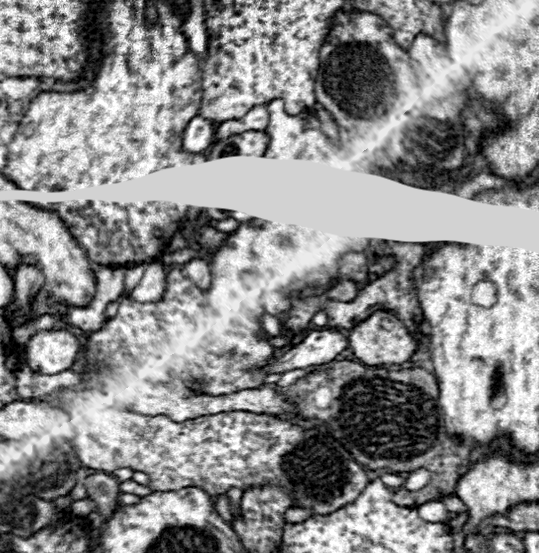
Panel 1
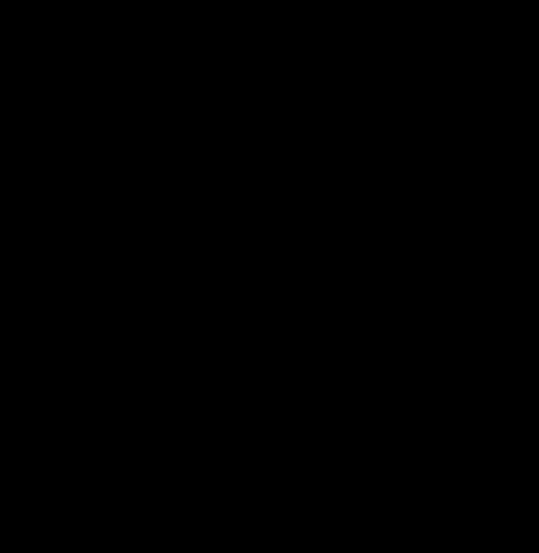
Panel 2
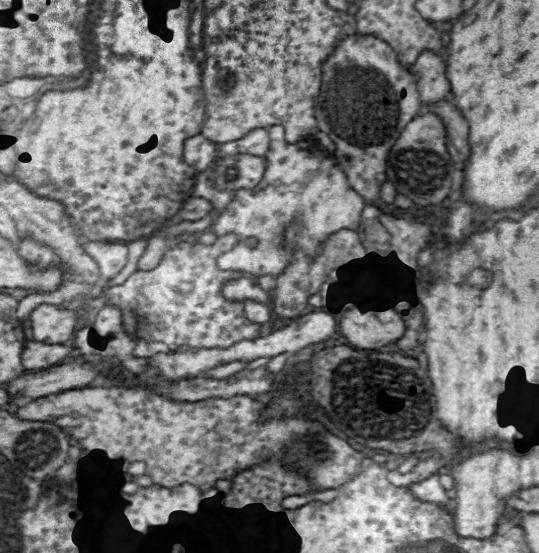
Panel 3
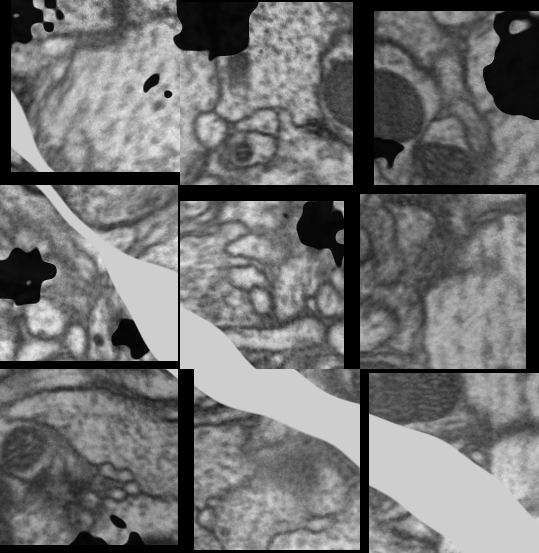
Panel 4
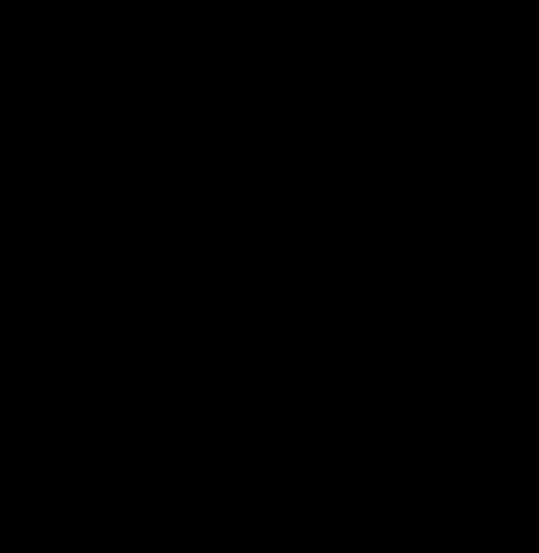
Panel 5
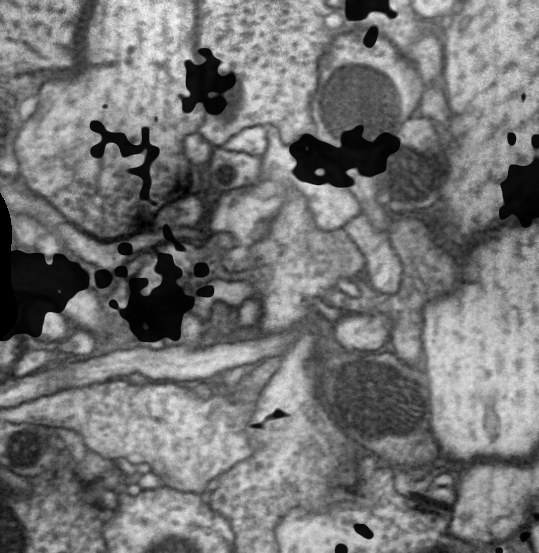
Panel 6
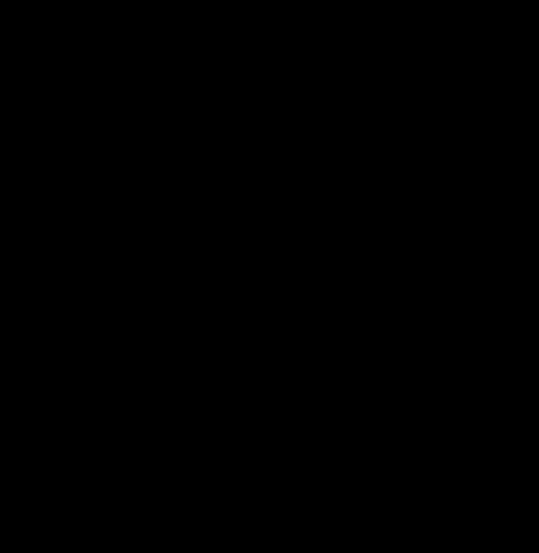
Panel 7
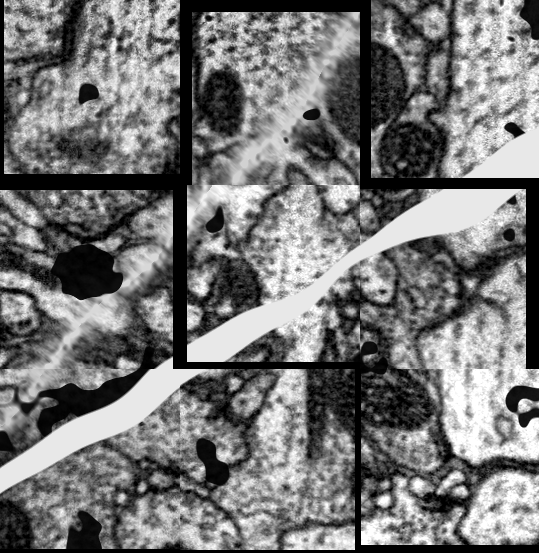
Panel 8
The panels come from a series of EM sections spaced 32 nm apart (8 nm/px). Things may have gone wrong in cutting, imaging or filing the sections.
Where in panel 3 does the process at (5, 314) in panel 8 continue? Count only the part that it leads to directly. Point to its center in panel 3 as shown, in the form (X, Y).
(49, 324)

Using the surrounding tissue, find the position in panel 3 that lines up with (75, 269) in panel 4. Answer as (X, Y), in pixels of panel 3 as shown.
(79, 274)

